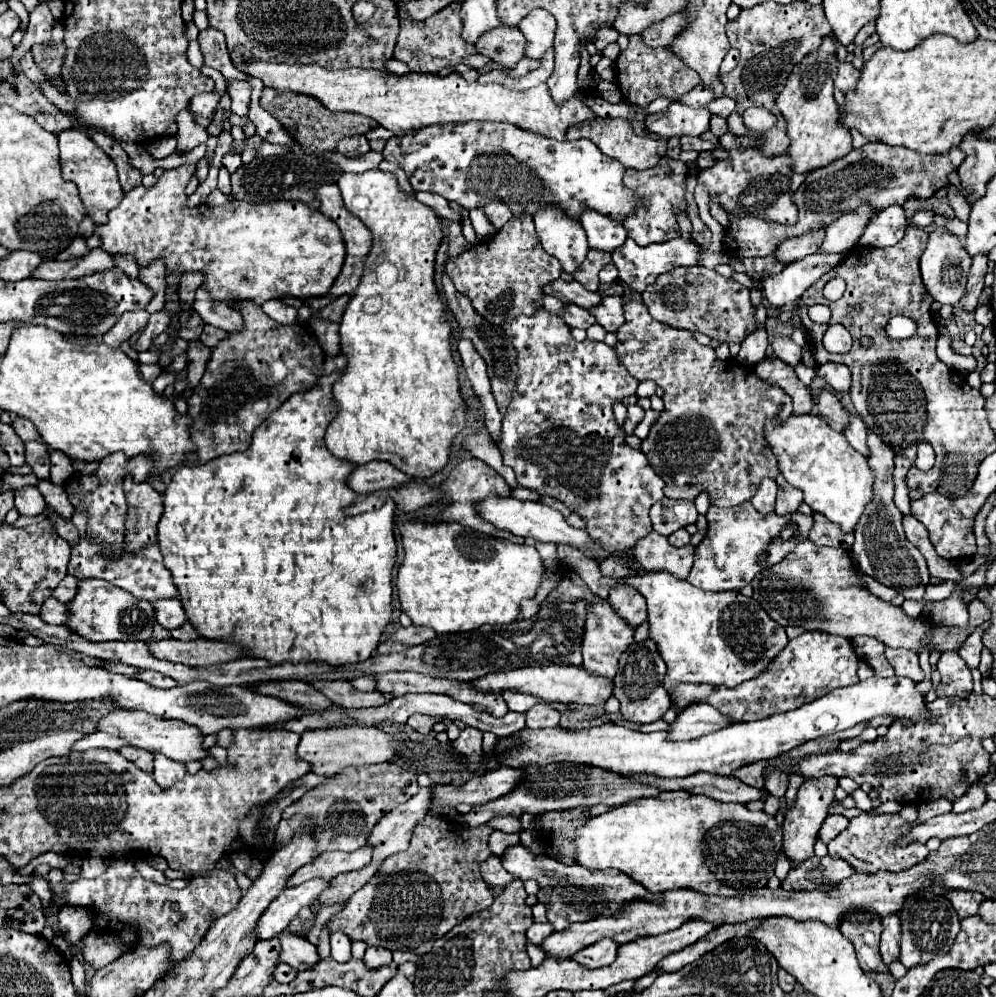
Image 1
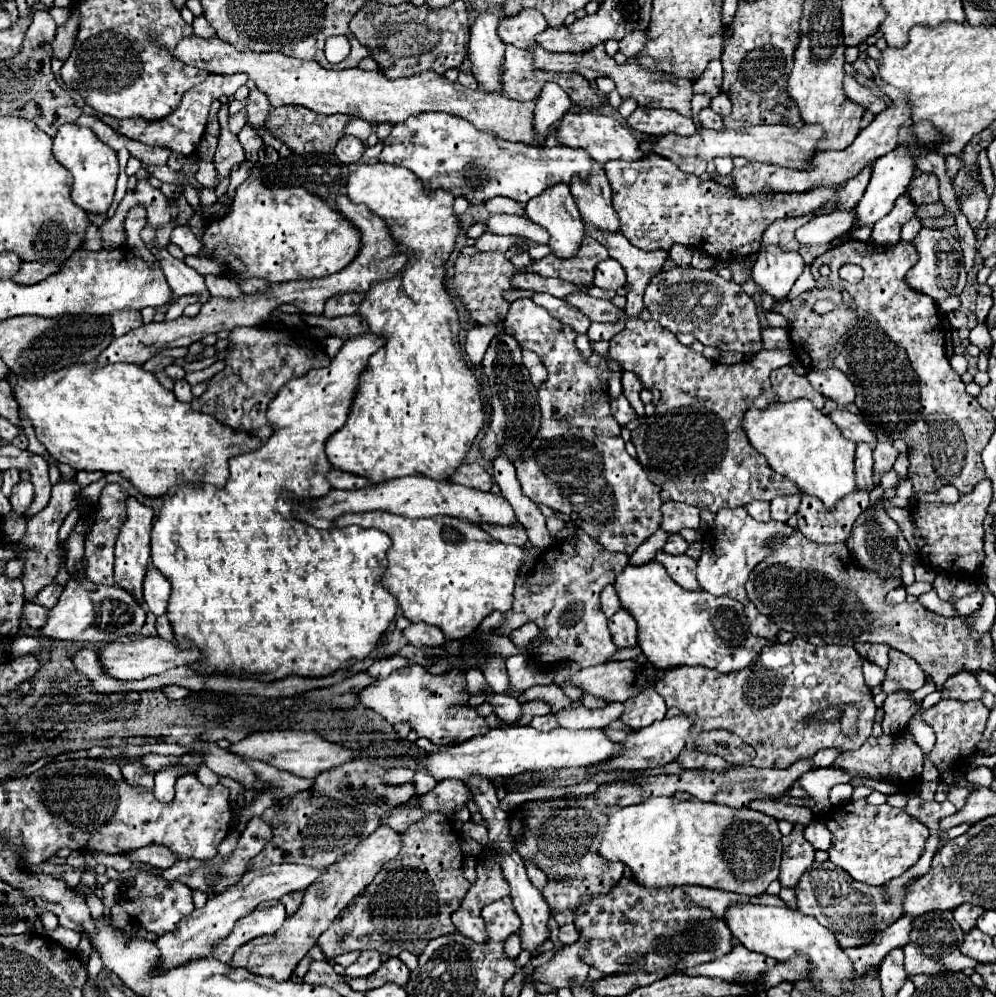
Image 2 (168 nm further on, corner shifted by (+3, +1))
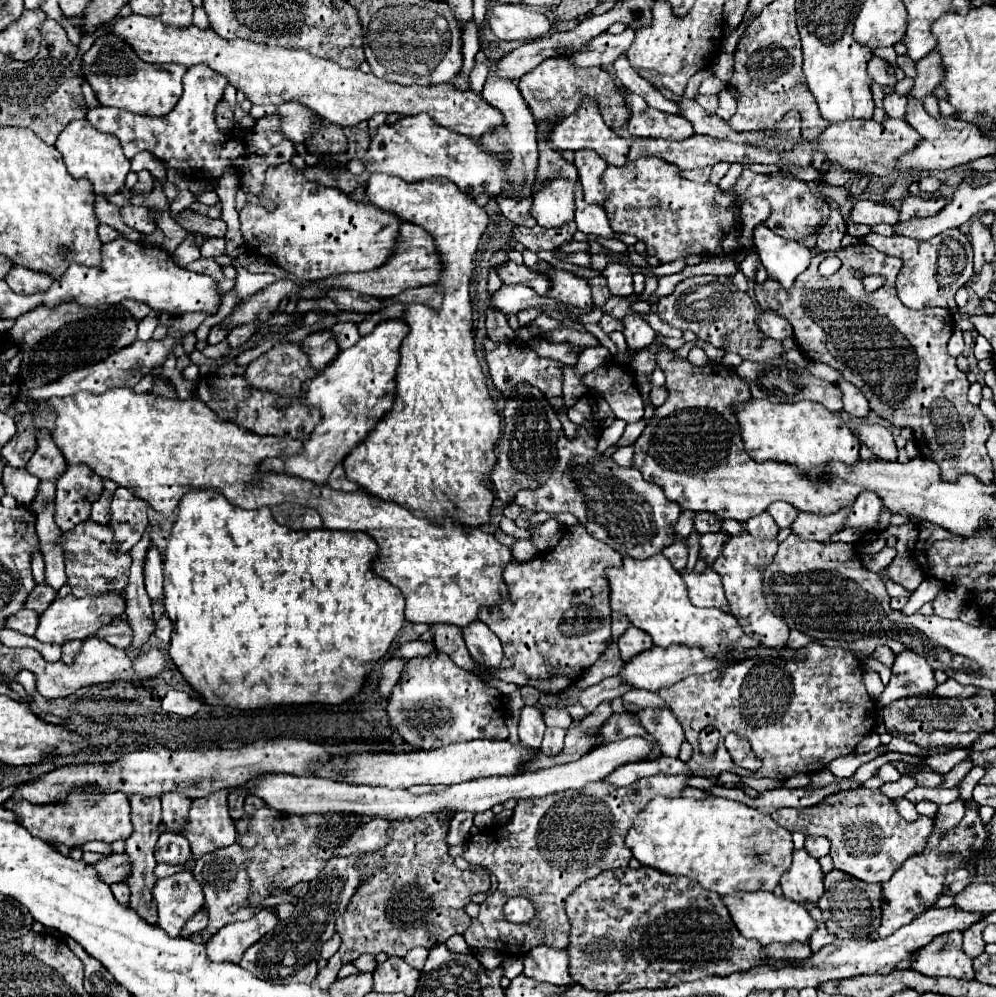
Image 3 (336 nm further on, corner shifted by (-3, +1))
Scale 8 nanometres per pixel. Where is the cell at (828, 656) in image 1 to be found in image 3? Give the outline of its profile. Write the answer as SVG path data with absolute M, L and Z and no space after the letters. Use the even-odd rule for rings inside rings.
M810 642L804 648L798 650L804 658L746 658L732 666L716 668L714 672L706 674L694 674L688 676L682 682L676 682L668 688L662 688L658 694L666 704L670 704L670 710L680 720L686 740L692 744L694 754L686 762L692 774L698 776L718 776L722 772L734 772L738 776L756 776L756 778L776 778L780 782L792 778L794 774L806 772L818 772L826 768L832 760L840 756L848 756L854 752L858 742L868 736L876 726L876 702L868 696L866 686L862 682L862 664L852 656L852 652L844 648L828 648L818 642ZM706 726L714 726L720 730L720 740L724 740L726 734L736 734L750 742L752 752L762 760L762 768L752 772L736 766L732 758L728 756L728 750L720 744L714 758L702 756L698 750L698 732Z

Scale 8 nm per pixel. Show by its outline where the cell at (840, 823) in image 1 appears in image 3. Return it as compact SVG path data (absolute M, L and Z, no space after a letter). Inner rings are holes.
M806 836L806 850L814 858L822 858L830 852L830 842L824 836Z

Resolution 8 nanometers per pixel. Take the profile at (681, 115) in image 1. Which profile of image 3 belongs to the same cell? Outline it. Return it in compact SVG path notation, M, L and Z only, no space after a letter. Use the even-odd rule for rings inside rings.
M646 108L644 112L632 114L628 120L628 130L632 136L664 140L686 140L694 134L692 124L684 116L668 114L656 108Z

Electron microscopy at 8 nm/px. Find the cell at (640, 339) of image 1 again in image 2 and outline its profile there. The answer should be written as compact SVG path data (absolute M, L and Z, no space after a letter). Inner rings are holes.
M632 318L626 322L626 328L610 340L610 356L624 370L638 374L644 388L660 390L654 416L648 416L648 422L642 422L632 432L632 442L638 450L638 462L644 470L650 470L650 480L658 486L666 484L666 502L686 502L702 510L718 512L720 508L748 506L754 500L770 502L776 496L800 494L800 488L794 482L776 474L768 466L766 458L750 446L742 430L742 418L748 406L766 408L770 402L778 402L776 396L770 394L770 372L794 362L790 350L760 350L754 354L752 362L726 366L692 352L688 346L680 344L672 332L660 328L660 324L654 320L644 322L642 318Z

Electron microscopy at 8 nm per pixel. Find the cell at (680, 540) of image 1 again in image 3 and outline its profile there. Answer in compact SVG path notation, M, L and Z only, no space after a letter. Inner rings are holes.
M676 540L674 544L666 546L662 550L662 554L670 560L670 564L676 568L676 570L682 570L688 562L688 546L682 542L682 540Z

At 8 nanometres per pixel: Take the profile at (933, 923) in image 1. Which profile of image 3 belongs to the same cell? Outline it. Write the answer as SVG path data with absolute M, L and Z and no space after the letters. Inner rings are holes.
M962 932L936 936L930 944L910 956L910 968L924 976L952 976L962 980L976 978L972 958L962 950Z

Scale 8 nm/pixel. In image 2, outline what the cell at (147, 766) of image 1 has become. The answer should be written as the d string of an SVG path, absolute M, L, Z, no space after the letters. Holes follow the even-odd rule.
M132 762L132 764L124 764L122 766L122 776L128 782L128 786L132 788L146 788L148 792L152 792L154 788L154 776L150 772L144 772L144 768L140 768L140 764Z

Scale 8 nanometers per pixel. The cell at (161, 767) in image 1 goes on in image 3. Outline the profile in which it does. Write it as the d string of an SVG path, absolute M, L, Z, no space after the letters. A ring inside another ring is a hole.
M166 792L160 798L162 798L162 822L168 826L168 832L178 832L178 828L186 820L190 798L178 792Z

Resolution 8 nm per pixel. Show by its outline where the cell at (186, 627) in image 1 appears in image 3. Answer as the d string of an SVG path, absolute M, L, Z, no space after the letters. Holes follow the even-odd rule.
M164 614L158 622L156 622L156 638L160 640L160 642L164 642L164 644L170 643L170 636L172 636L172 622L170 622L170 618Z

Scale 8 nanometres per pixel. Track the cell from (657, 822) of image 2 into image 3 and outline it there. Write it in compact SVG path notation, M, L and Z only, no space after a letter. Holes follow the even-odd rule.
M656 796L634 818L624 844L632 850L634 858L642 866L658 868L660 872L666 872L670 876L686 876L698 882L702 888L712 890L720 896L732 892L758 892L758 890L772 892L778 886L782 874L790 868L794 850L790 832L778 826L768 814L762 814L756 808L750 808L742 802L716 796L704 800Z

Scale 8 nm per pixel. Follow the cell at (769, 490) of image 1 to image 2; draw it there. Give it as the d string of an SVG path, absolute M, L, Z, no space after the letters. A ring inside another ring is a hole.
M752 502L752 504L746 506L746 512L748 512L754 520L758 520L758 522L768 522L768 520L770 520L768 508L770 508L768 502Z

